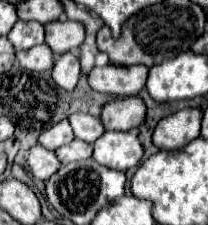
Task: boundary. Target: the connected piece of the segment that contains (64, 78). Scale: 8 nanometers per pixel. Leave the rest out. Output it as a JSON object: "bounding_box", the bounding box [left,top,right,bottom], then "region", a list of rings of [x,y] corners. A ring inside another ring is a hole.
{"bounding_box":[53,52,81,90],"region":[[[65,52],[63,56],[59,56],[55,60],[53,66],[53,80],[57,86],[65,88],[65,90],[73,90],[79,82],[81,76],[81,68],[79,68],[79,58],[73,52]]]}

